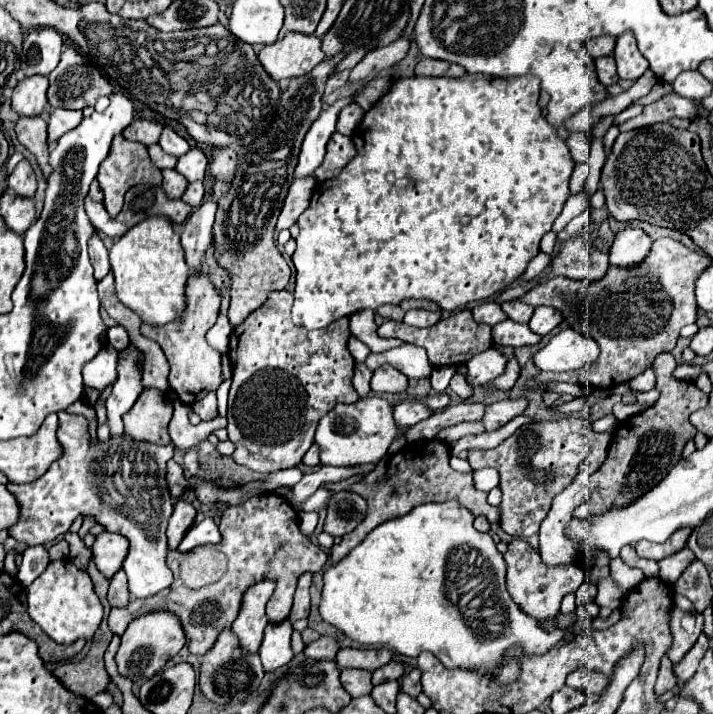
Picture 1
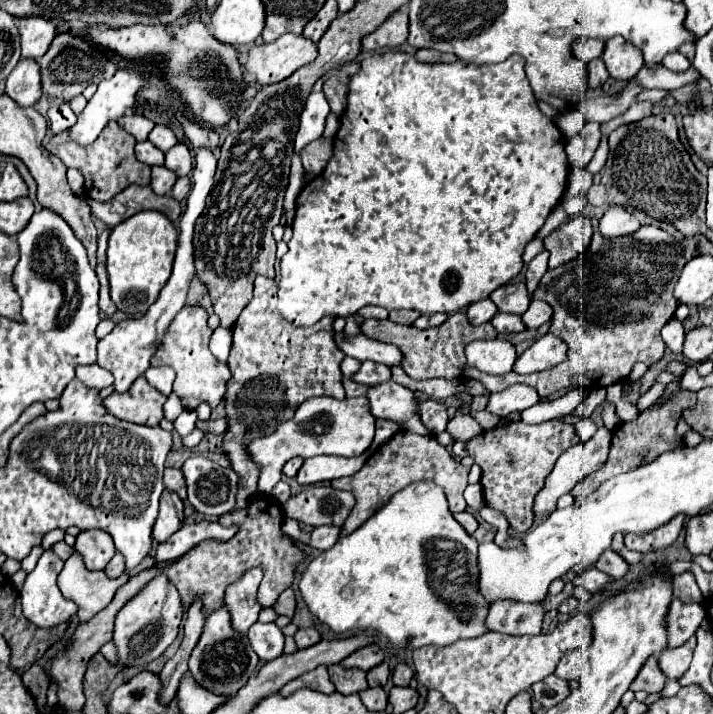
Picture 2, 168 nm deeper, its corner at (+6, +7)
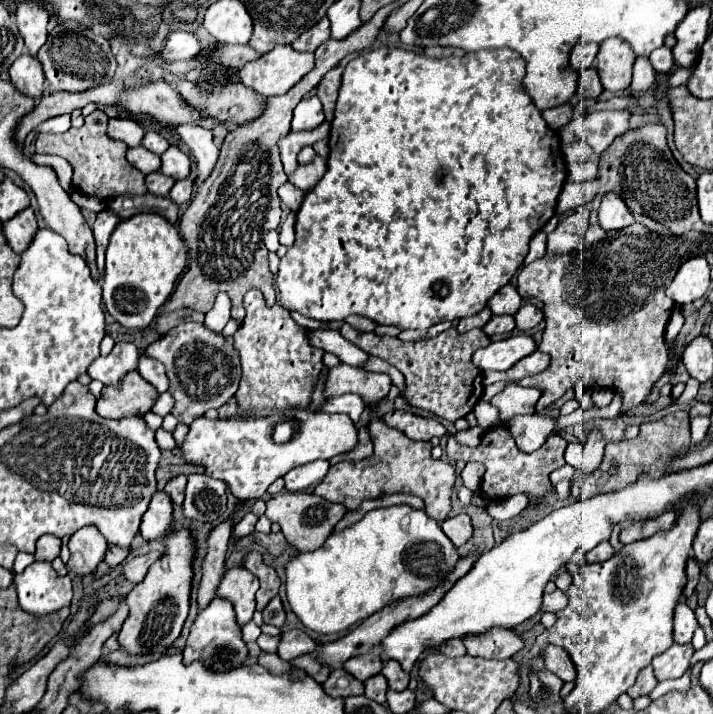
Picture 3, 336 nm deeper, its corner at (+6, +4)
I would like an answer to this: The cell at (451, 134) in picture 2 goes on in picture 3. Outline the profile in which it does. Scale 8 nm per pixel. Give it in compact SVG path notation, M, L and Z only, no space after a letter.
M377 47L349 61L339 87L335 119L331 121L331 153L327 159L327 171L321 181L307 191L301 209L297 211L295 243L287 249L279 263L277 289L281 305L317 321L343 321L347 315L361 315L377 325L419 331L425 331L441 321L455 321L479 313L487 301L517 273L525 255L529 253L531 237L555 215L555 203L567 175L565 159L561 157L559 149L559 135L547 127L539 109L533 105L533 99L521 89L523 77L523 57L507 47L481 49L463 57L451 55L443 59L431 59L399 47Z

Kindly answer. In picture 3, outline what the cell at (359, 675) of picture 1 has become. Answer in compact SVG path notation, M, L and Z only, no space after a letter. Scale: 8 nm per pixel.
M345 669L331 671L329 679L323 683L323 689L331 697L349 697L349 695L363 695L363 683L355 677L349 677Z

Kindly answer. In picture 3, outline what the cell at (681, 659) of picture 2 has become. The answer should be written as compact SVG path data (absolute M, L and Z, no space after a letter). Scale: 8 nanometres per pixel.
M673 643L665 653L657 655L651 663L657 681L681 677L689 667L691 655L693 655L691 645L677 645L677 643Z

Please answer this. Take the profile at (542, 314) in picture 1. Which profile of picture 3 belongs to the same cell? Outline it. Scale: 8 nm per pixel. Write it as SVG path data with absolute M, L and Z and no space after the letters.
M525 303L525 305L517 311L517 315L515 315L515 327L517 327L519 331L529 331L529 329L537 327L541 321L543 321L541 309L535 307L535 305L531 305L531 303Z

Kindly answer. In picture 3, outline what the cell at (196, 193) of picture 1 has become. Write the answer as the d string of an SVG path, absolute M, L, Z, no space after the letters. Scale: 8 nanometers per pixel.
M181 179L173 185L169 197L177 203L177 205L183 205L187 201L191 201L191 195L193 195L193 181L191 179Z

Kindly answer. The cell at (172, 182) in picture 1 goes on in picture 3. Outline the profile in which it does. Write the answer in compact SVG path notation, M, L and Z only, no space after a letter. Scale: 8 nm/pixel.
M155 171L155 173L145 175L145 183L147 183L149 193L153 193L153 195L163 195L163 197L165 197L165 195L169 195L171 187L175 185L175 179L173 179L173 177L167 177L167 175L159 173L159 171Z

